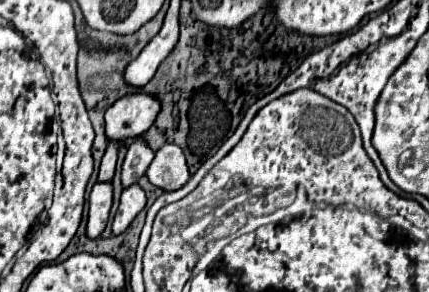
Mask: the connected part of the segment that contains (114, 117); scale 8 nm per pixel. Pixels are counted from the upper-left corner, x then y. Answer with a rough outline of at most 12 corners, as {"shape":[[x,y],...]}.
{"shape":[[127,93],[105,113],[107,137],[143,135],[161,101]]}

